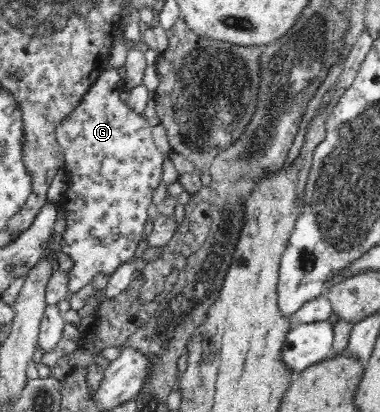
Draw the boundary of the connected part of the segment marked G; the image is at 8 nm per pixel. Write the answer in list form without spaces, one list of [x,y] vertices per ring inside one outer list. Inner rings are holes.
[[[106,69],[84,93],[78,107],[67,115],[56,130],[60,153],[64,156],[64,168],[68,173],[68,190],[63,194],[62,217],[66,219],[66,231],[62,233],[60,246],[55,248],[68,255],[74,265],[68,272],[68,289],[76,293],[98,273],[112,275],[120,265],[134,259],[138,243],[144,235],[148,221],[148,206],[152,193],[162,182],[162,165],[166,155],[156,147],[152,129],[145,116],[135,113],[119,96],[113,84],[121,81],[118,69]]]

